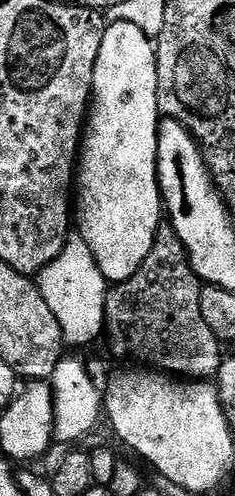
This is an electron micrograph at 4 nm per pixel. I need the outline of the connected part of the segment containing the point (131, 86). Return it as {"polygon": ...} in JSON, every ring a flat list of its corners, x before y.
{"polygon":[[136,24,107,25,94,70,93,94,98,97,98,110,89,107,76,163,76,230,92,248,92,256,96,256,96,264,110,284,124,282,140,269,152,251,158,226,164,222,162,191,158,188,157,52,150,48,146,62,138,58,141,42,144,35]]}

